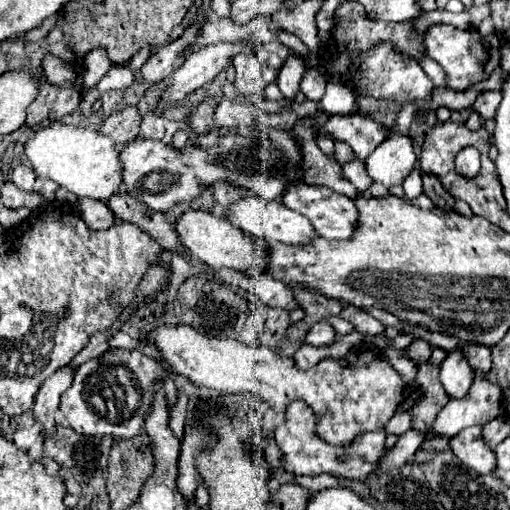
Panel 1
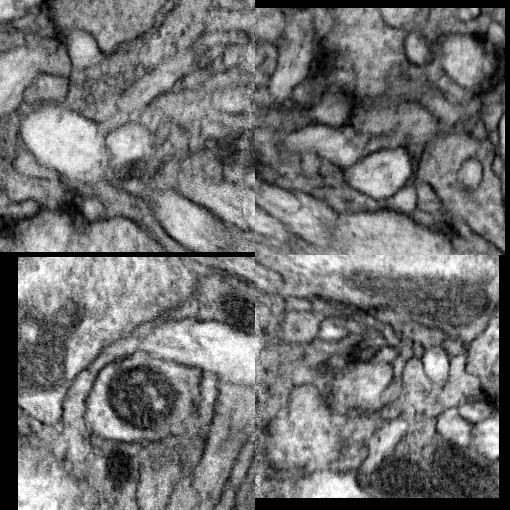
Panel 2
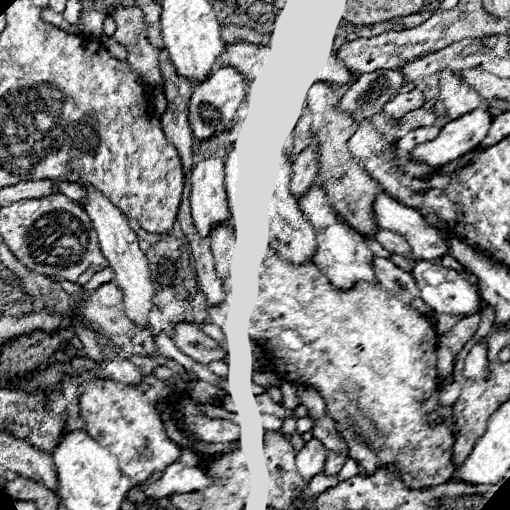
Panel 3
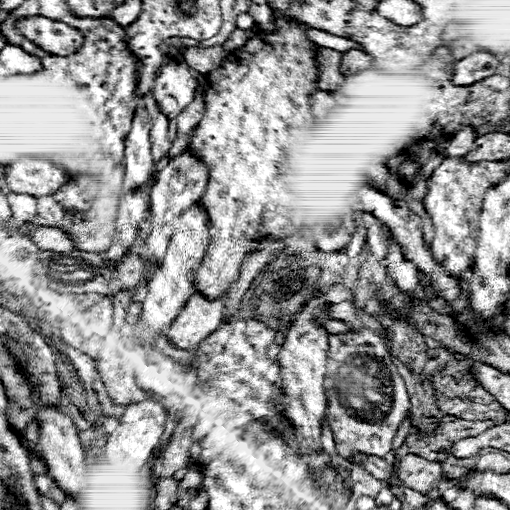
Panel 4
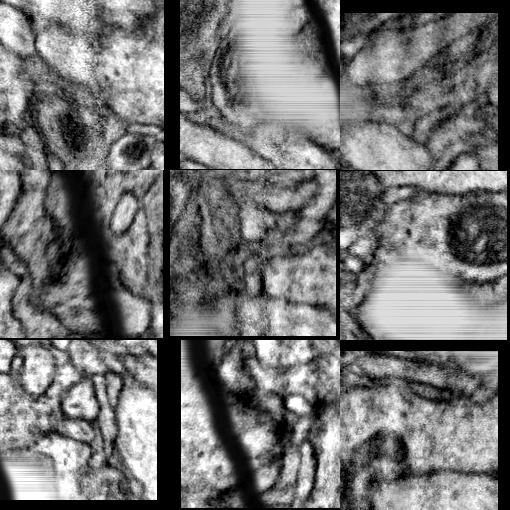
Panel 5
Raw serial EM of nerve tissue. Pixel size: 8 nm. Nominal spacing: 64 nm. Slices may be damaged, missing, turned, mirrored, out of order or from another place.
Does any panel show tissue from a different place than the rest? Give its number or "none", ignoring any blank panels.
none

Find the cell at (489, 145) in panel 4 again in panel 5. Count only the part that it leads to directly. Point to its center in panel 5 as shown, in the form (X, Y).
(44, 332)

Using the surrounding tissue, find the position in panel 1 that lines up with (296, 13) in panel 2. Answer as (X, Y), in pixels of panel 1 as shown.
(295, 7)

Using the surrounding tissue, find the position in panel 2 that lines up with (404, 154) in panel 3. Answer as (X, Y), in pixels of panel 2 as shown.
(268, 91)

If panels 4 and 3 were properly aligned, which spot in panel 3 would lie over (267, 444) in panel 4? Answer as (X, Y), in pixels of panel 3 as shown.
(76, 126)

